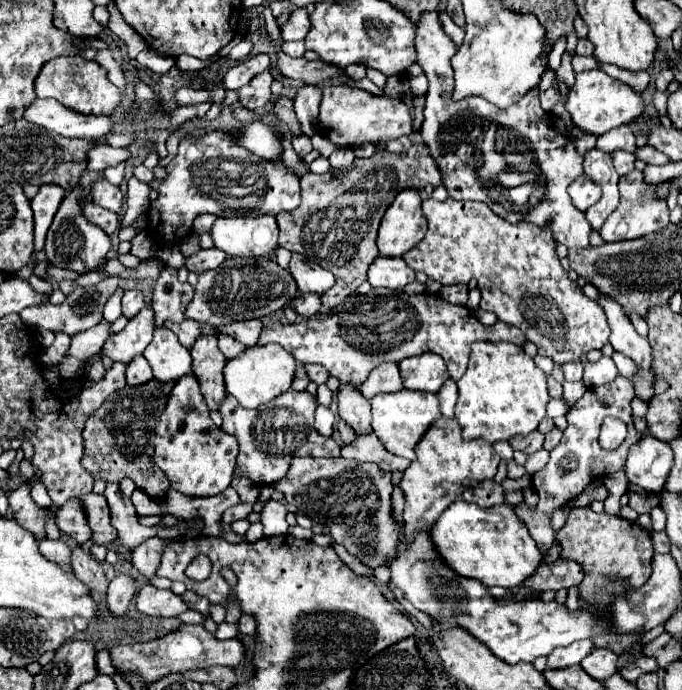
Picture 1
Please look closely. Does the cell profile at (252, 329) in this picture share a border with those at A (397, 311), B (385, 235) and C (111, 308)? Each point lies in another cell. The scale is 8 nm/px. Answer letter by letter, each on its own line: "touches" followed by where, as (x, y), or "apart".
A: touches (261, 331)
B: apart
C: apart

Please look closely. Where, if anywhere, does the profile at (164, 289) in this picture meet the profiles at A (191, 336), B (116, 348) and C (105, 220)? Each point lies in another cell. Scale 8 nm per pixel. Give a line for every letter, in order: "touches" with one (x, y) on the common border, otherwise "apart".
A: touches (175, 322)
B: touches (153, 315)
C: apart

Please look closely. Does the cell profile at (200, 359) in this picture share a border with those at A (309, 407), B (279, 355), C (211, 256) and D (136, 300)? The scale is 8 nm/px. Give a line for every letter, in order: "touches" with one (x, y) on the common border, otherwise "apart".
A: touches (222, 401)
B: touches (223, 377)
C: apart
D: apart

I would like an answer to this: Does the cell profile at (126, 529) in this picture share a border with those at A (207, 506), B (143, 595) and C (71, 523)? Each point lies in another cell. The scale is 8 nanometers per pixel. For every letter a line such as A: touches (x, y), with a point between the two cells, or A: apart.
A: touches (134, 507)
B: apart
C: apart

